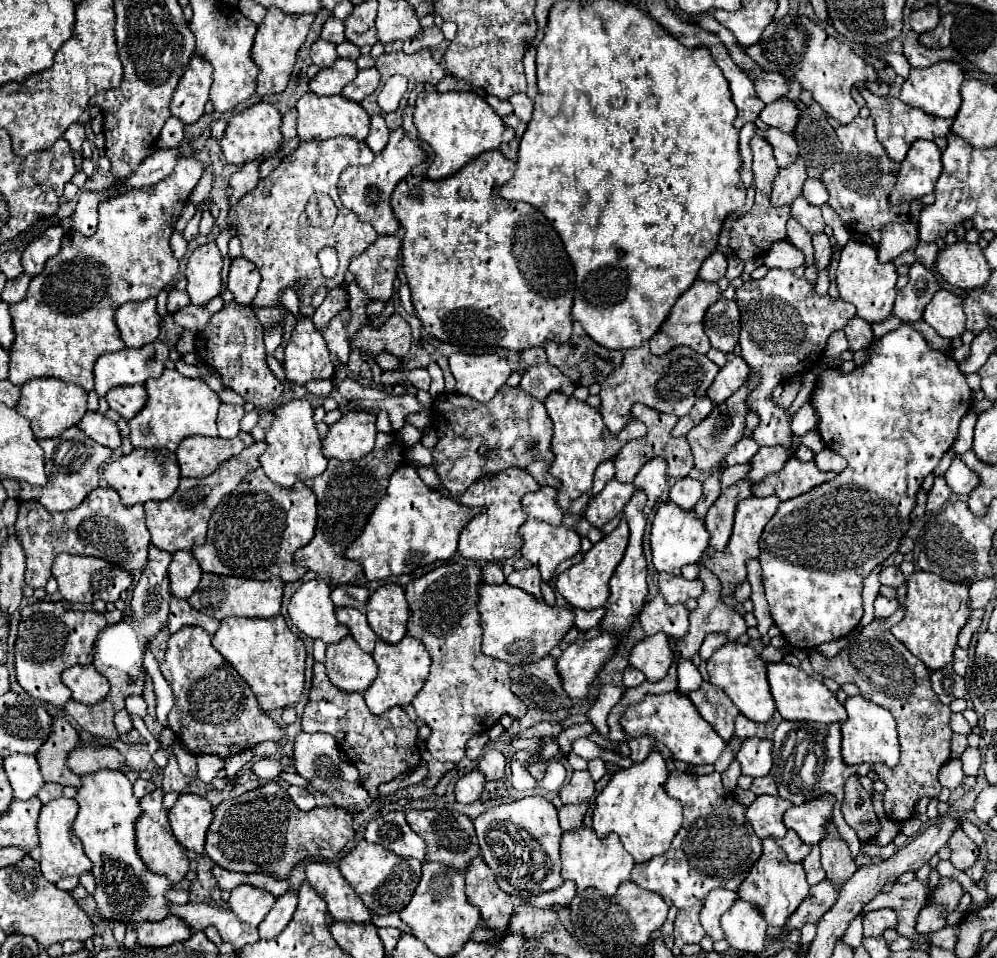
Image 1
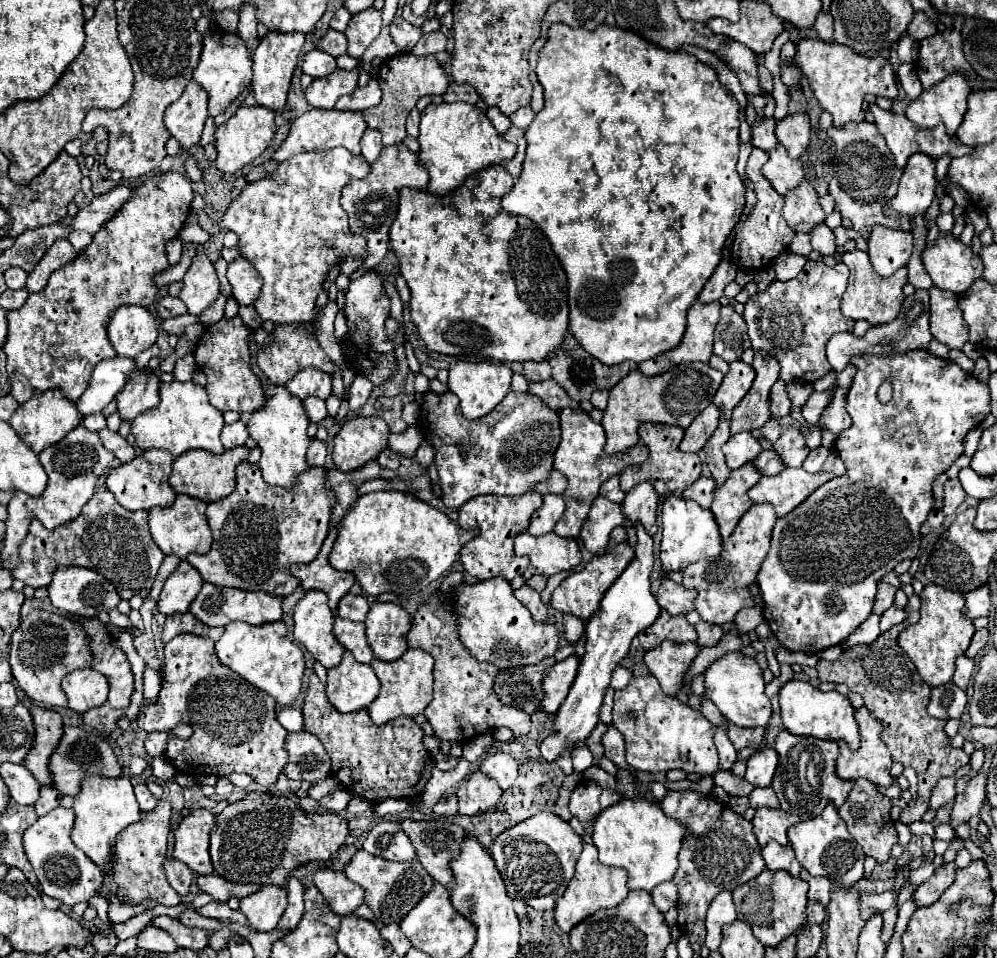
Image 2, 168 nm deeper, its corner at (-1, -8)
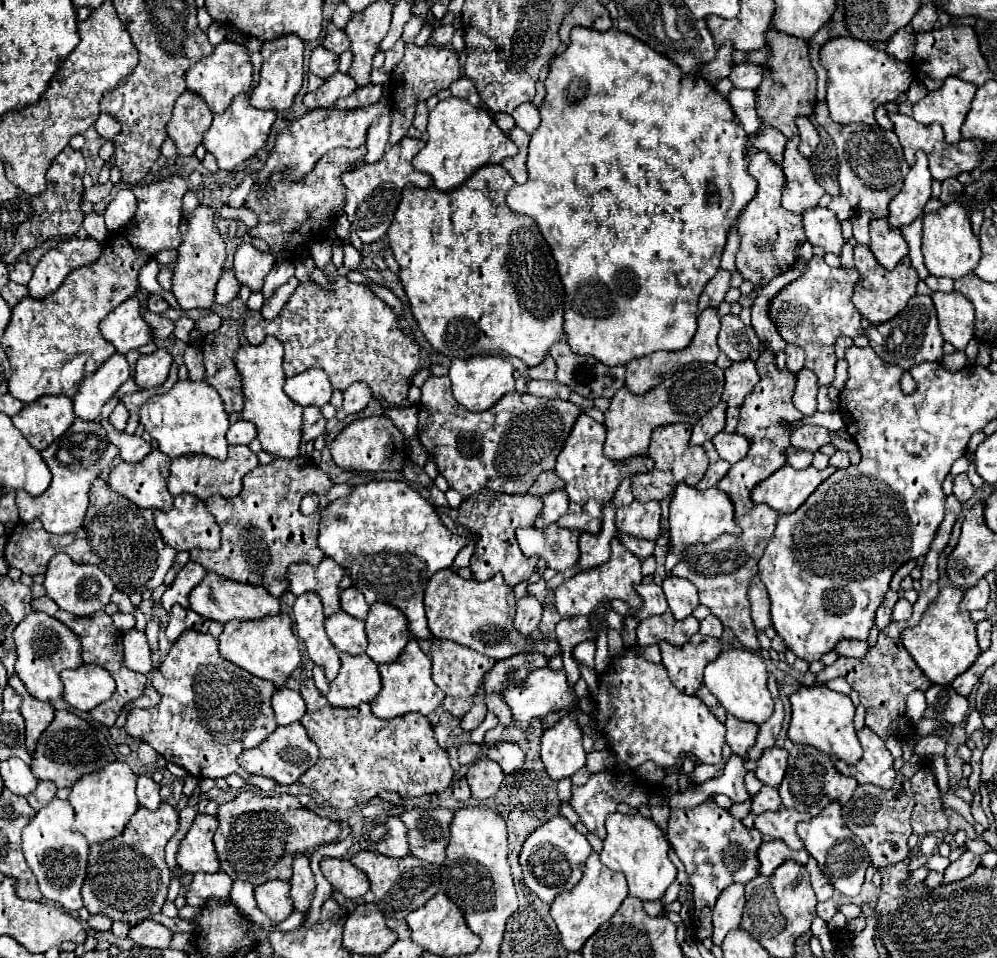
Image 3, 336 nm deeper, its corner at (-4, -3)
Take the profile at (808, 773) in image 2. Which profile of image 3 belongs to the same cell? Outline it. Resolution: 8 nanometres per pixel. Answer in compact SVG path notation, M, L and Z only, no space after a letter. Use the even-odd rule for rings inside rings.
M786 740L784 748L790 752L788 770L786 770L786 776L784 776L780 790L778 790L782 796L784 808L794 808L798 812L808 812L810 816L818 816L820 810L824 806L828 806L830 802L846 804L852 798L858 782L854 778L842 776L836 770L836 766L834 766L836 758L834 756L824 756L816 748L800 746L800 744L794 744L792 740ZM804 798L808 798L808 800L804 800Z

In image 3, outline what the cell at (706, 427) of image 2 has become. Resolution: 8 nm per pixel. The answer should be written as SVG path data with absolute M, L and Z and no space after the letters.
M720 402L696 422L696 426L692 430L692 438L690 438L692 446L700 446L706 440L712 440L724 428L724 424L726 424L726 408L728 406L724 402Z

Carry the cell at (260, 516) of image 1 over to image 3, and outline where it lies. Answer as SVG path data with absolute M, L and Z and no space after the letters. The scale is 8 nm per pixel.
M296 456L294 464L276 458L268 466L258 466L244 476L244 488L236 498L226 500L222 496L212 496L206 500L208 512L222 530L222 546L216 552L190 550L190 560L230 580L264 586L274 598L280 598L288 590L286 570L292 562L316 566L324 558L316 542L320 512L306 516L300 512L300 502L306 494L314 492L318 496L318 506L326 508L326 492L330 488L332 482L328 474L306 456Z

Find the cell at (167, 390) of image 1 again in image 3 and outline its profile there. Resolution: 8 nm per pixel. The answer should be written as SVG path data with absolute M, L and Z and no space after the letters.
M178 380L170 392L148 398L140 406L140 422L144 424L146 432L158 442L158 450L170 458L202 454L216 460L226 460L226 430L230 428L228 414L224 412L220 394L206 382Z

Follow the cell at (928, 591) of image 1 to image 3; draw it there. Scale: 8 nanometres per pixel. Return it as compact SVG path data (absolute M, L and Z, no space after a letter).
M942 588L938 598L926 608L918 626L908 628L902 634L904 648L910 652L912 658L924 658L916 660L916 666L920 666L924 676L934 684L950 684L956 676L964 674L980 656L980 648L976 642L976 628L974 628L976 624L972 622L968 612L962 612L958 608L960 600L962 592L958 588Z

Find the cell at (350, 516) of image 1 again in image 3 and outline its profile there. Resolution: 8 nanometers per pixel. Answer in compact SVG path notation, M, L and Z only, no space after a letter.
M324 558L318 566L310 564L292 564L288 568L288 584L290 592L294 596L300 596L304 592L316 592L322 598L324 614L332 616L340 610L340 588L338 582L344 576L344 568L338 566L334 560Z

